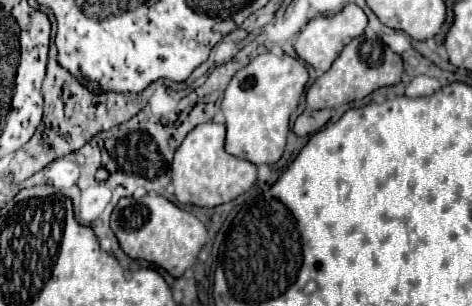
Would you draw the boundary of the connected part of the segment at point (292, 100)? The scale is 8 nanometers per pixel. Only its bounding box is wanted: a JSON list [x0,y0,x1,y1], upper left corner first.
[221,53,309,165]

